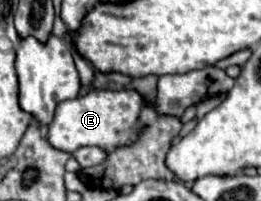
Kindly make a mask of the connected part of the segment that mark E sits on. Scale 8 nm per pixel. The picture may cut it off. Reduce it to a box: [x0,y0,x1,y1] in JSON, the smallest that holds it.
[47,89,147,153]

